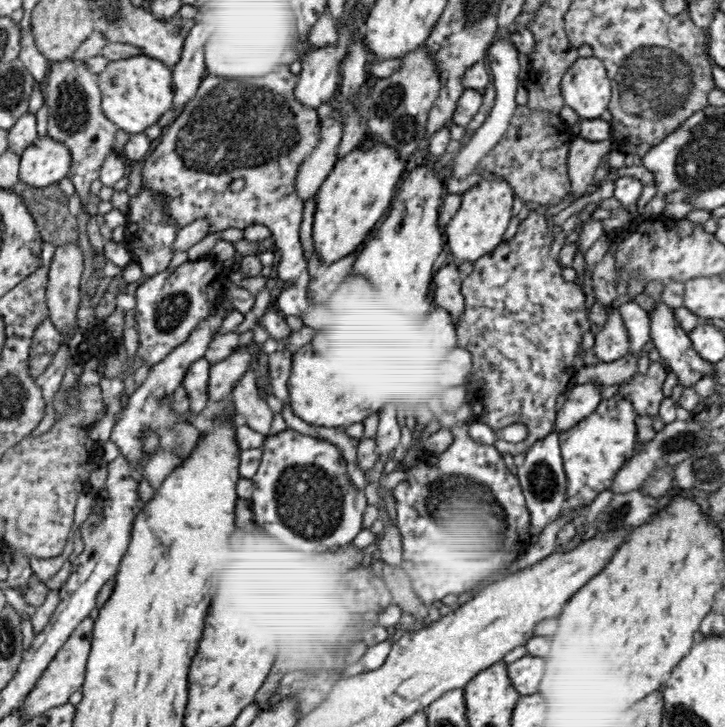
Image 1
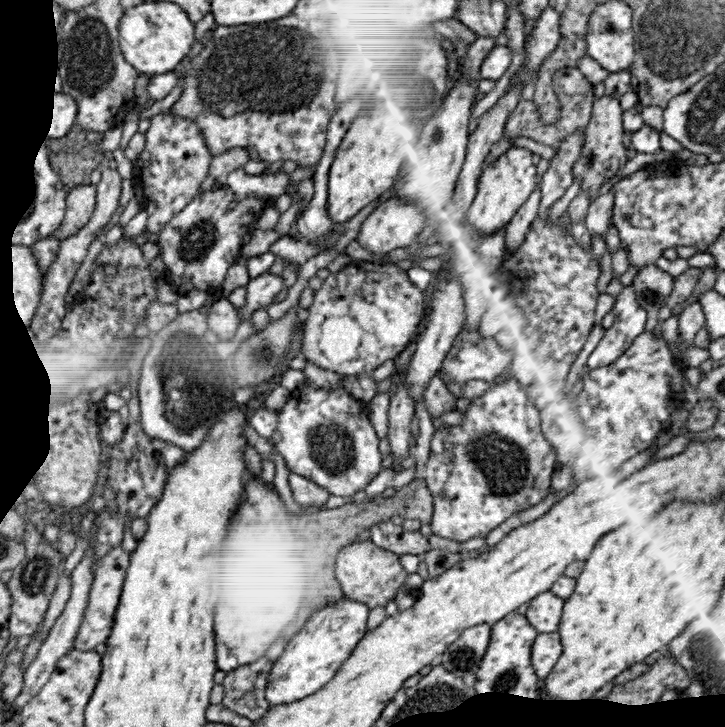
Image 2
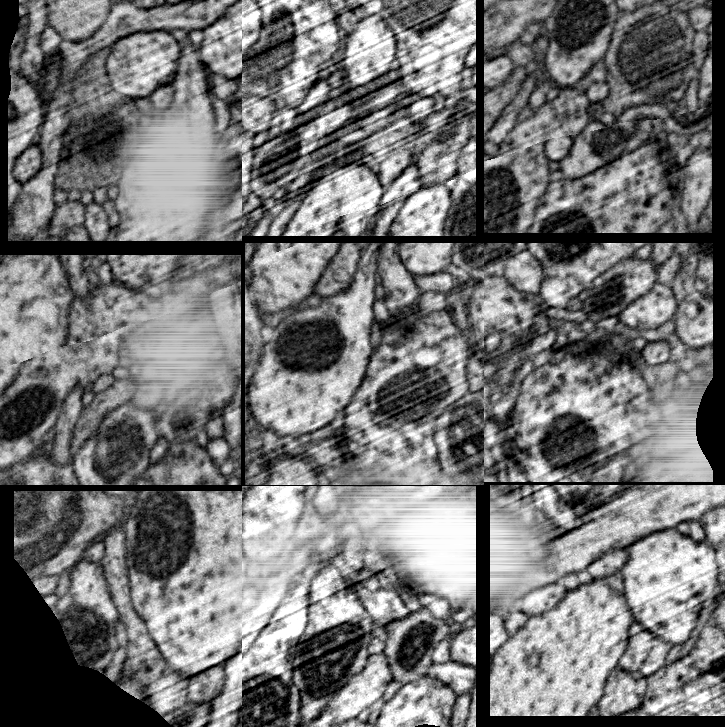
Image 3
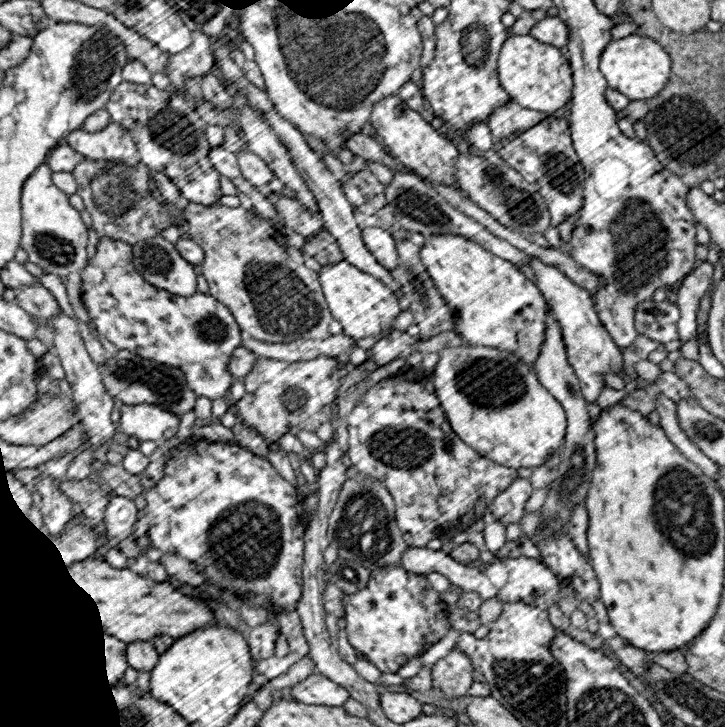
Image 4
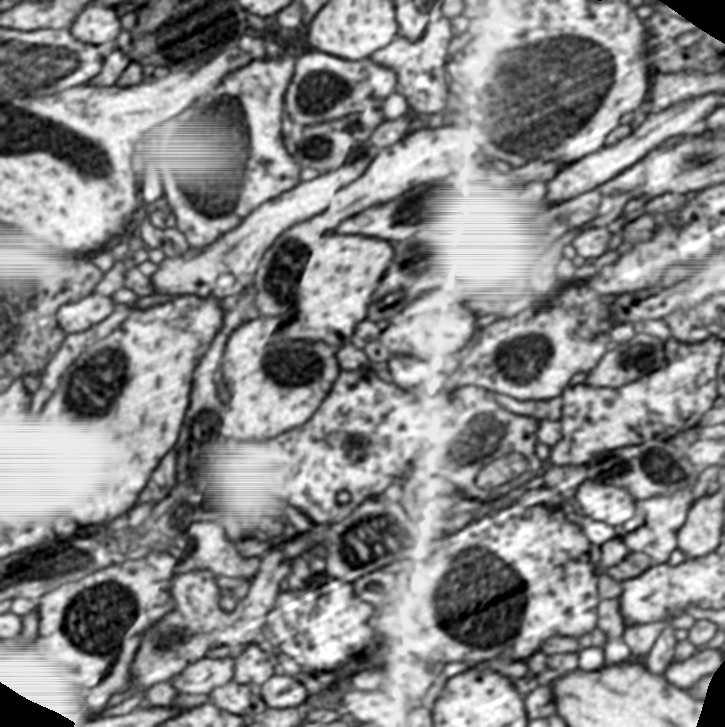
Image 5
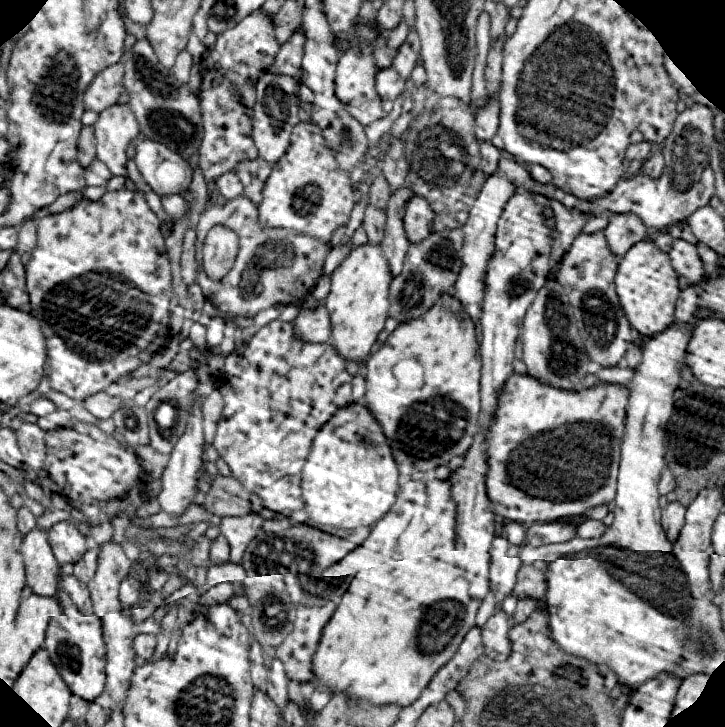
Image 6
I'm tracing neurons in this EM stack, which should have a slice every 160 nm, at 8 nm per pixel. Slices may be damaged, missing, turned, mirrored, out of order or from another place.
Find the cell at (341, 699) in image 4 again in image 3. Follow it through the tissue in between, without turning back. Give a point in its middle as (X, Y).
(541, 600)

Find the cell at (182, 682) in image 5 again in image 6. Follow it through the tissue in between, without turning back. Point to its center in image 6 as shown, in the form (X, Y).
(113, 566)

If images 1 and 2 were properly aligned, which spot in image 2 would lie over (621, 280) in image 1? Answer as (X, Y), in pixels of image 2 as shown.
(649, 228)

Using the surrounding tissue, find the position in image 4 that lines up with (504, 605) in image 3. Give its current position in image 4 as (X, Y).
(362, 681)

